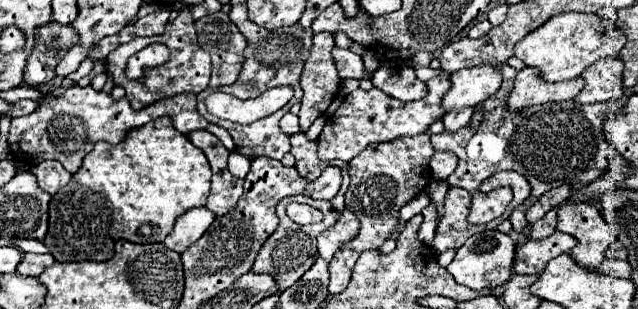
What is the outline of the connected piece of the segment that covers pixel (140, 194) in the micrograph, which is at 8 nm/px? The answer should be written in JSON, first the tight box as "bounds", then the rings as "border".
{"bounds":[43,117,211,263],"border":[[[159,117],[159,119],[153,119],[149,121],[147,125],[143,127],[137,127],[137,129],[131,129],[127,133],[127,137],[117,143],[117,145],[107,145],[103,141],[95,143],[93,151],[89,151],[83,159],[83,165],[81,169],[71,177],[71,181],[53,195],[51,203],[49,203],[49,231],[47,231],[47,237],[43,239],[43,243],[47,245],[49,253],[55,257],[55,261],[59,263],[65,263],[65,261],[109,261],[109,257],[113,255],[113,245],[115,241],[119,239],[125,239],[125,241],[131,241],[131,243],[161,243],[169,231],[173,229],[173,223],[175,219],[185,213],[187,209],[193,209],[193,207],[203,207],[207,197],[209,197],[209,189],[211,189],[211,167],[209,167],[209,161],[205,159],[203,151],[193,147],[193,143],[189,143],[187,135],[179,133],[175,127],[173,127],[173,121],[169,117]]]}

